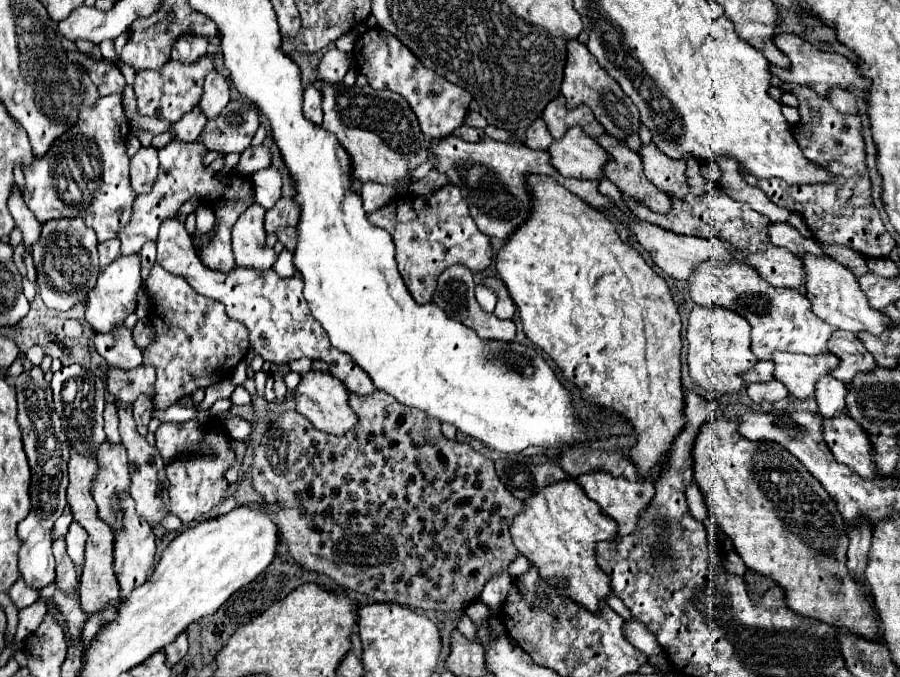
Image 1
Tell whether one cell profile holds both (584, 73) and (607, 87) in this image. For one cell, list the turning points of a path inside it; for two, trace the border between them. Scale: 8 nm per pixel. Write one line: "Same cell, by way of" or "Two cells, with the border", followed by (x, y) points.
Same cell, by way of (598, 84)

